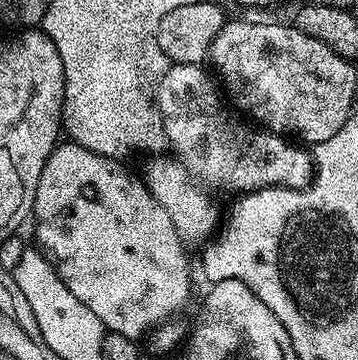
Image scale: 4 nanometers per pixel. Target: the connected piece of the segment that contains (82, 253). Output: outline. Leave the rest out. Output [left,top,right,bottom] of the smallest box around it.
[32,142,192,341]

